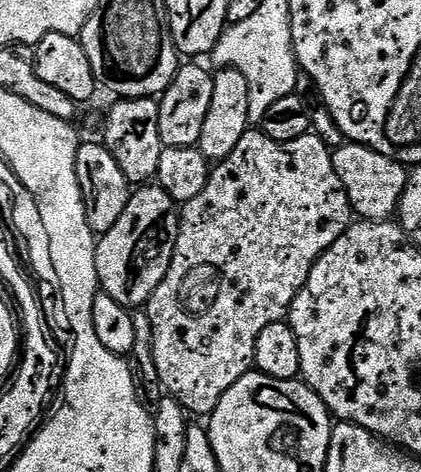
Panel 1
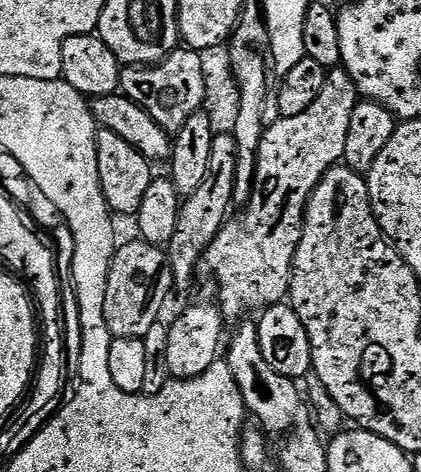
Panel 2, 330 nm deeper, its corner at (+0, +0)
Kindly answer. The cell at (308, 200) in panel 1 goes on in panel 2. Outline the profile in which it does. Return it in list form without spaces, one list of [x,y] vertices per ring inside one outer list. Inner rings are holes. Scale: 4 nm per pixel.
[[[342,66],[333,68],[327,73],[318,100],[308,110],[293,117],[277,118],[265,127],[264,136],[260,139],[260,150],[256,155],[256,182],[252,198],[243,209],[244,216],[237,220],[229,219],[206,253],[206,266],[208,264],[209,270],[216,275],[216,284],[220,287],[218,303],[225,321],[236,322],[249,314],[259,313],[273,304],[281,303],[289,295],[294,254],[298,250],[298,242],[302,242],[308,200],[316,191],[320,179],[343,161],[346,134],[350,134],[350,118],[357,103],[356,83],[351,74]]]

